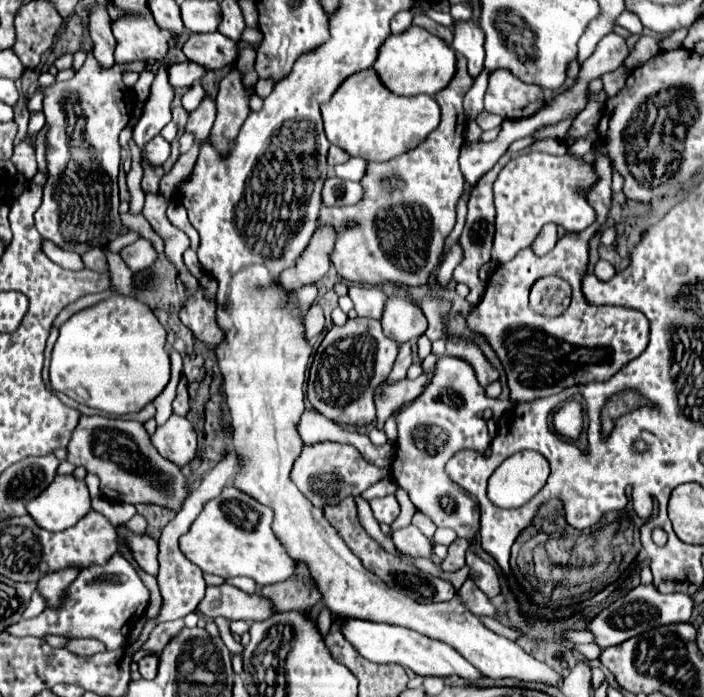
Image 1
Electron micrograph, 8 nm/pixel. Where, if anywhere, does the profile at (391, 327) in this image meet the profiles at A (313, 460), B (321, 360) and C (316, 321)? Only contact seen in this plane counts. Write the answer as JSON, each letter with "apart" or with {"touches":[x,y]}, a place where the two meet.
{"A":"apart","B":{"touches":[387,335]},"C":"apart"}

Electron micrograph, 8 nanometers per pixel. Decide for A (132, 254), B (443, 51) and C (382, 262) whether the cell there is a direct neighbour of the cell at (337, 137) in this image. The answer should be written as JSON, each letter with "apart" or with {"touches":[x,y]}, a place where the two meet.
{"A":"apart","B":{"touches":[395,93]},"C":{"touches":[417,143]}}

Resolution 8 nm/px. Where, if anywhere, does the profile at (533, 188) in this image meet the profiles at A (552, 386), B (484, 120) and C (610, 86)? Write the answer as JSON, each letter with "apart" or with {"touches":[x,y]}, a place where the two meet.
{"A":{"touches":[594,213]},"B":"apart","C":"apart"}

